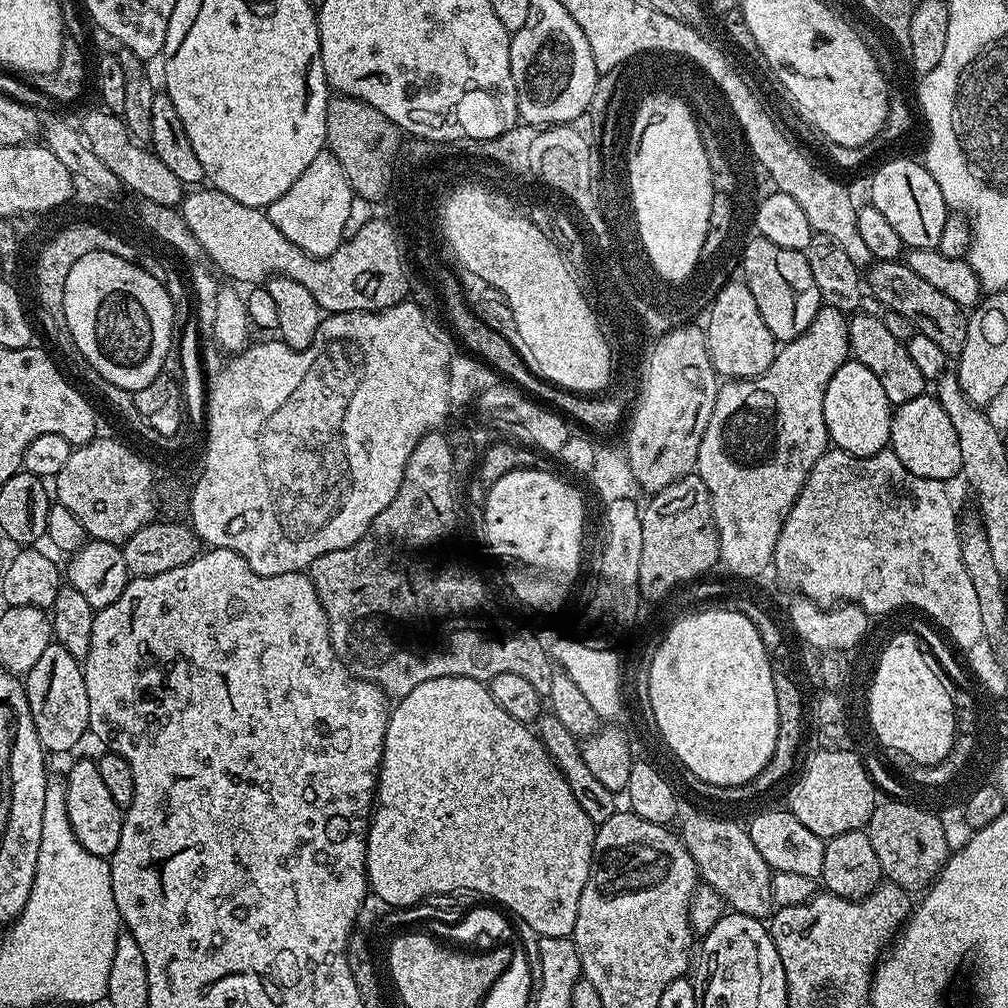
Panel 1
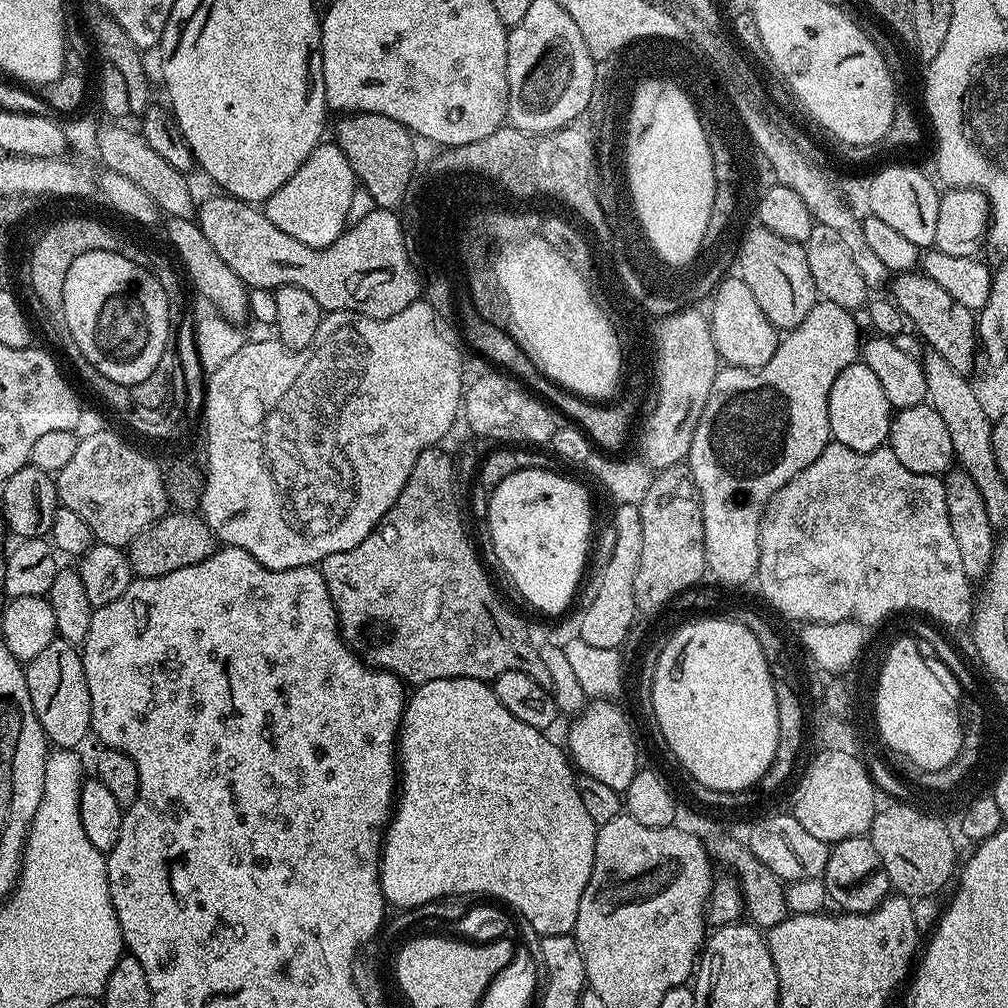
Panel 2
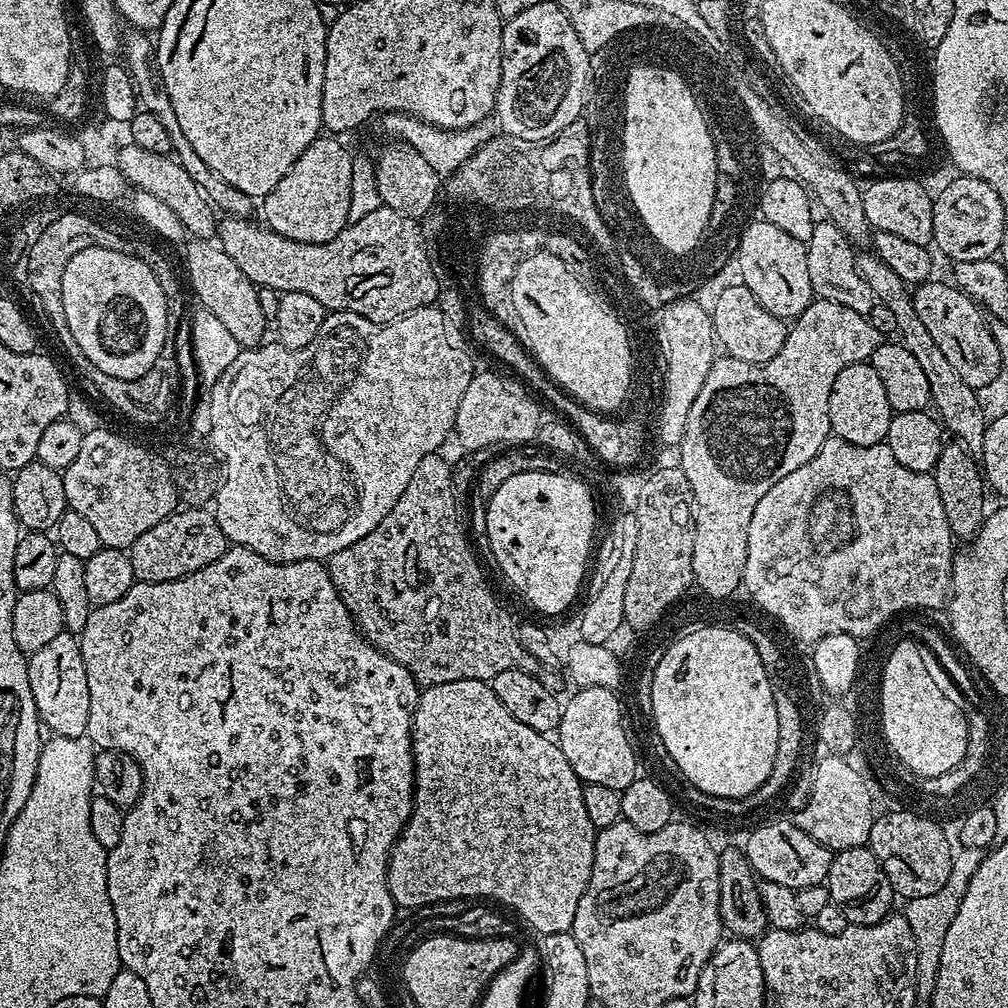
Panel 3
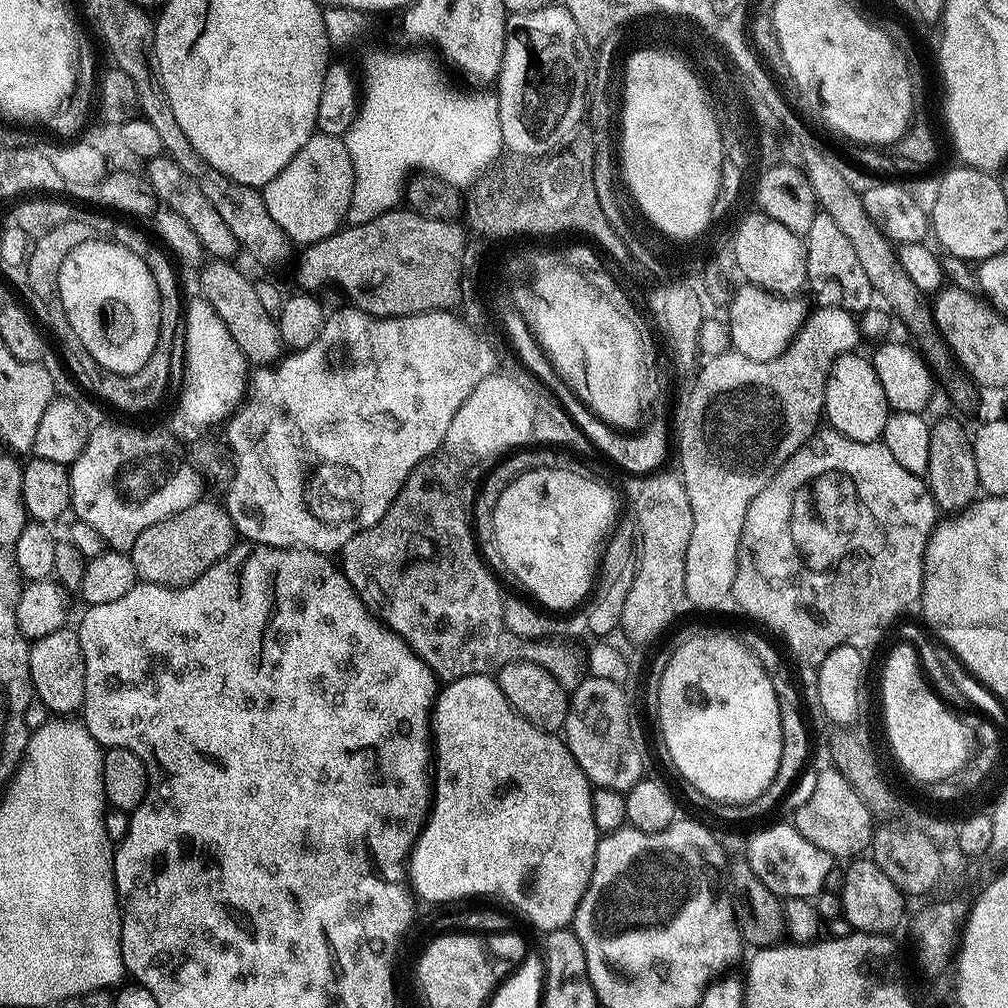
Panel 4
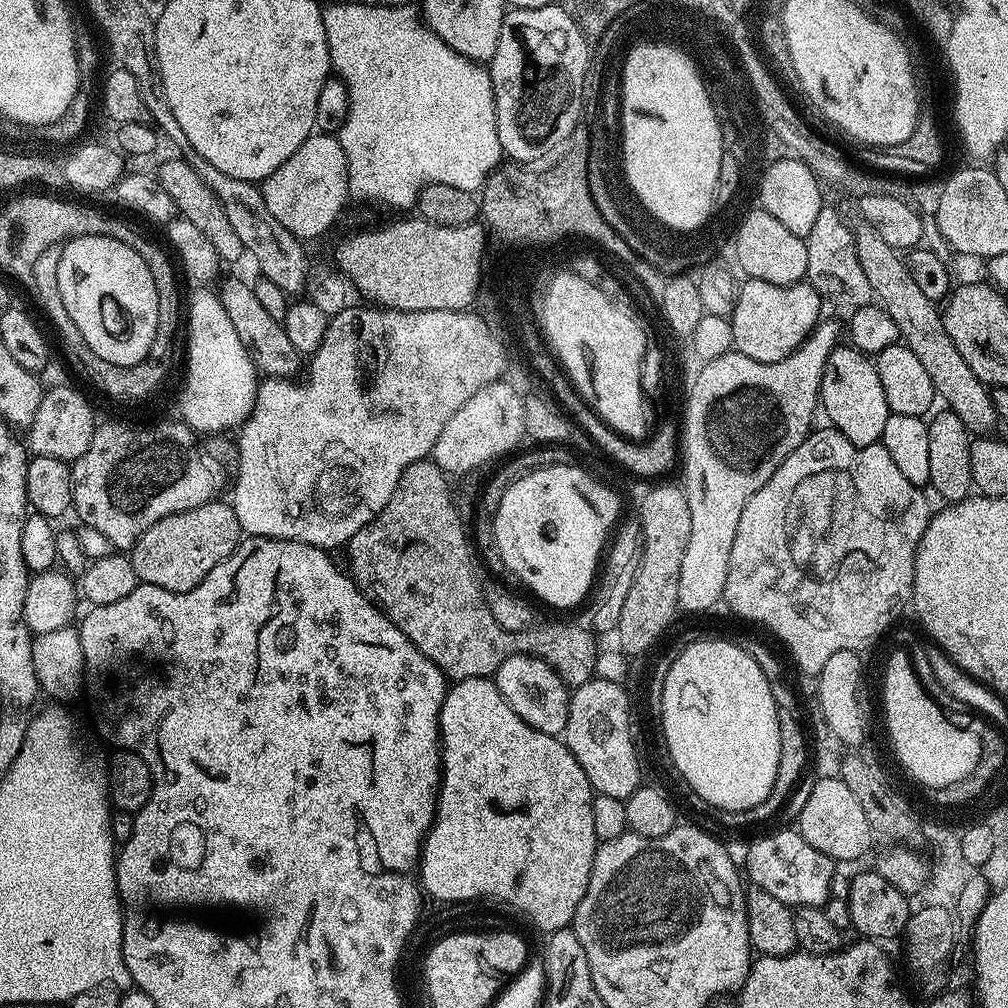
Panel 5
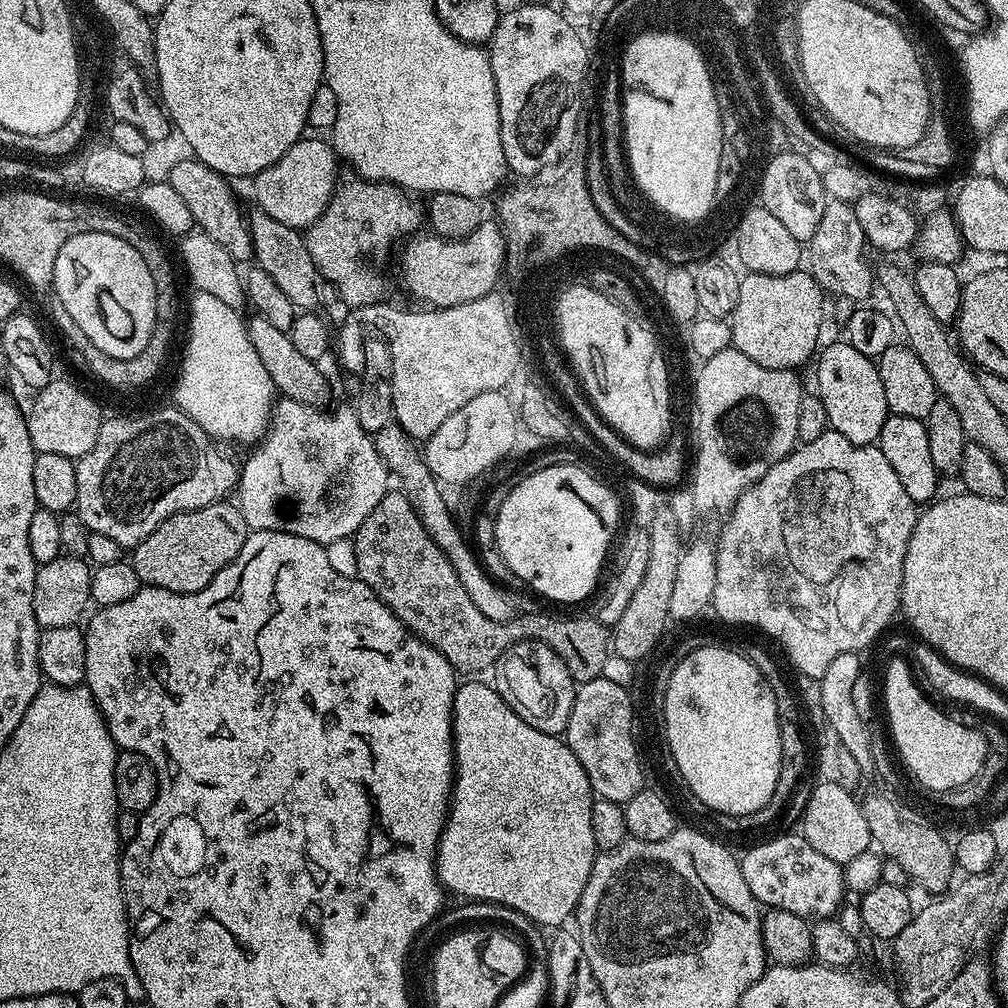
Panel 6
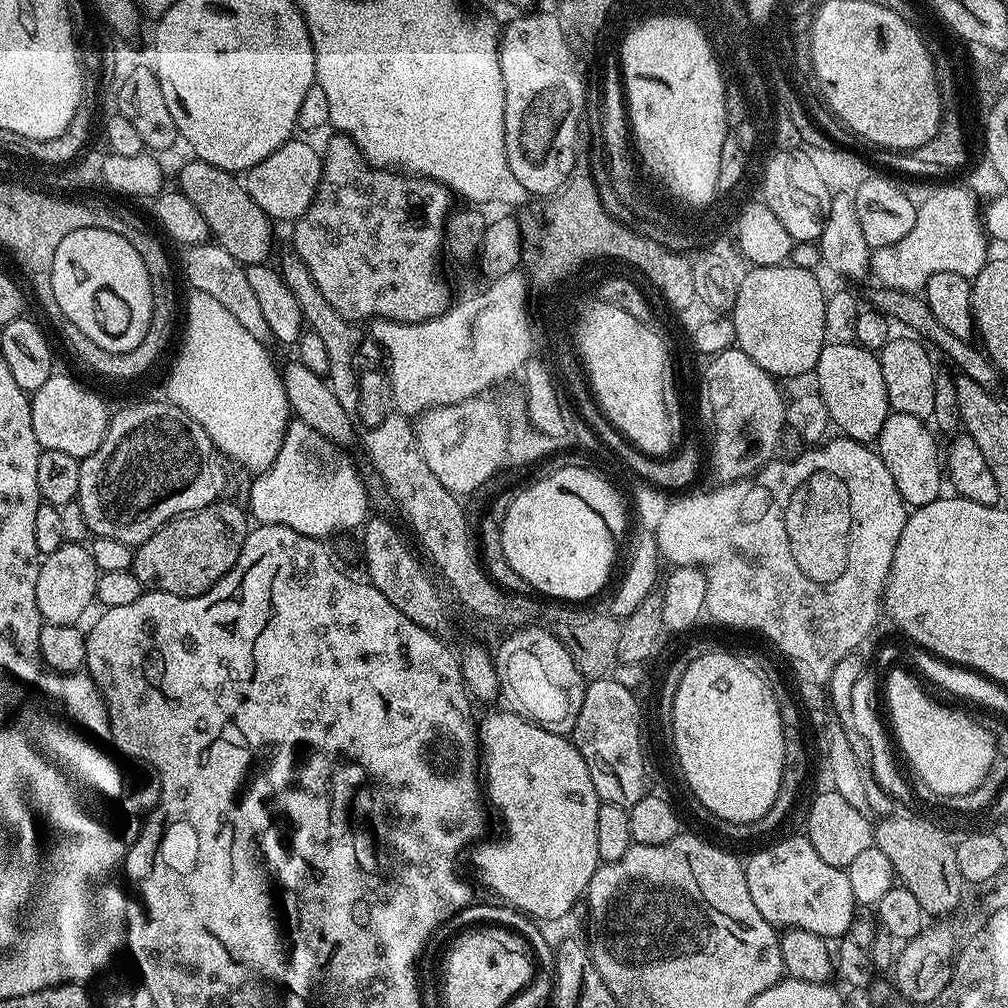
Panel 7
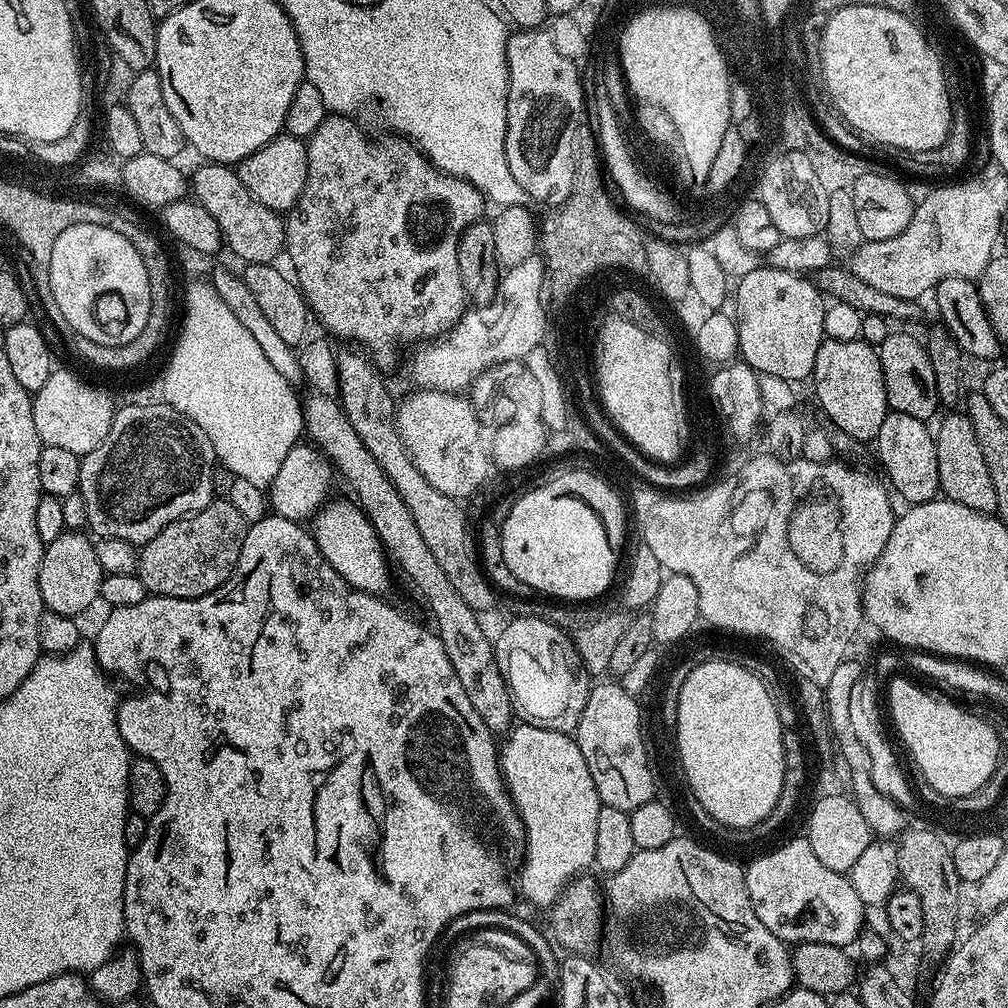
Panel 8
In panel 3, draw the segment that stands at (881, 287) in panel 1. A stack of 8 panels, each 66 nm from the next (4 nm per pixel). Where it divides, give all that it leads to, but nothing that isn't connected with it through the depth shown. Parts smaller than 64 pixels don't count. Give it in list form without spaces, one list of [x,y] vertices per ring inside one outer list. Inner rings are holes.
[[[929,278],[922,284],[915,285],[912,292],[912,305],[918,318],[926,325],[930,338],[942,350],[942,355],[958,370],[962,382],[977,390],[984,390],[991,384],[997,383],[1001,375],[1002,354],[999,353],[998,343],[994,334],[985,324],[985,313],[979,304],[967,296],[962,289],[951,282]]]

